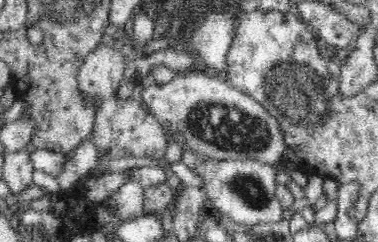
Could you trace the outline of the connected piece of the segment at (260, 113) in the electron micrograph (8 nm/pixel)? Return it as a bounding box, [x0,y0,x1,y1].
[140,70,285,163]

